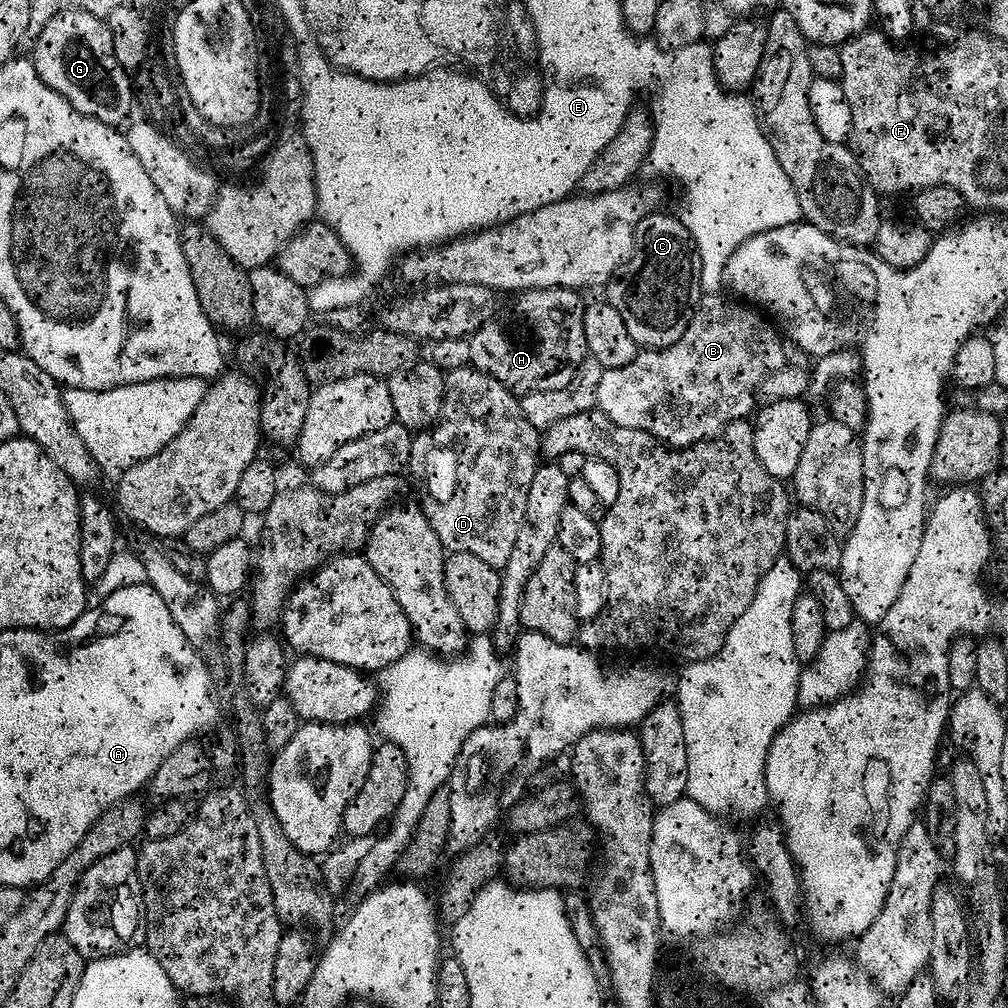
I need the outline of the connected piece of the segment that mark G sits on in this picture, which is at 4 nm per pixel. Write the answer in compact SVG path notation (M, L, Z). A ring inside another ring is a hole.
M65 7L46 22L42 34L35 37L36 49L30 53L30 59L42 82L68 99L81 114L93 116L104 124L123 125L129 119L128 111L134 108L133 81L114 54L107 23L80 8Z

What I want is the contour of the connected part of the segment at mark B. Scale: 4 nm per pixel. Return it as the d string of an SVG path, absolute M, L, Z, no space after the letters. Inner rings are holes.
M716 294L705 295L699 304L687 317L684 333L672 345L637 351L628 364L604 370L598 384L597 405L599 411L604 411L613 420L609 421L615 427L636 428L668 444L699 445L715 437L725 424L732 423L737 417L747 417L747 412L753 411L752 395L757 395L760 381L769 372L785 367L781 333L763 315L747 316L740 308L731 312L727 302L719 300Z

